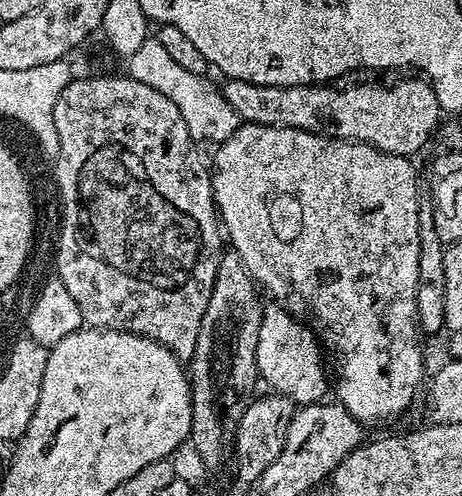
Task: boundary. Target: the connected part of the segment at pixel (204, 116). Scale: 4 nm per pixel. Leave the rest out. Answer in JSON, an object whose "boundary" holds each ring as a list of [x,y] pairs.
{"boundary":[[[149,36],[145,44],[141,44],[141,48],[137,48],[137,52],[133,52],[133,56],[126,59],[125,66],[130,77],[136,78],[141,84],[149,84],[149,88],[157,88],[161,96],[169,96],[169,100],[177,104],[177,112],[181,112],[185,128],[189,128],[189,136],[197,144],[218,144],[229,140],[229,136],[233,136],[233,132],[240,126],[240,116],[233,112],[233,104],[225,100],[222,89],[218,85],[214,86],[209,80],[210,77],[188,72],[181,68],[181,64],[176,64],[169,52],[161,48],[158,37]]]}

